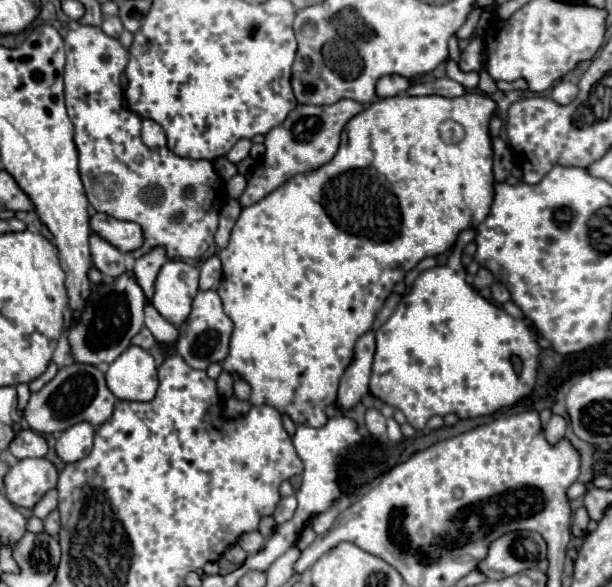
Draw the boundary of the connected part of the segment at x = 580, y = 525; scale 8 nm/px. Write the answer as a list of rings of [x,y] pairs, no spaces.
[[[578,508],[574,512],[574,518],[572,518],[571,532],[575,537],[582,537],[587,532],[588,526],[588,514],[586,514],[586,508]]]

